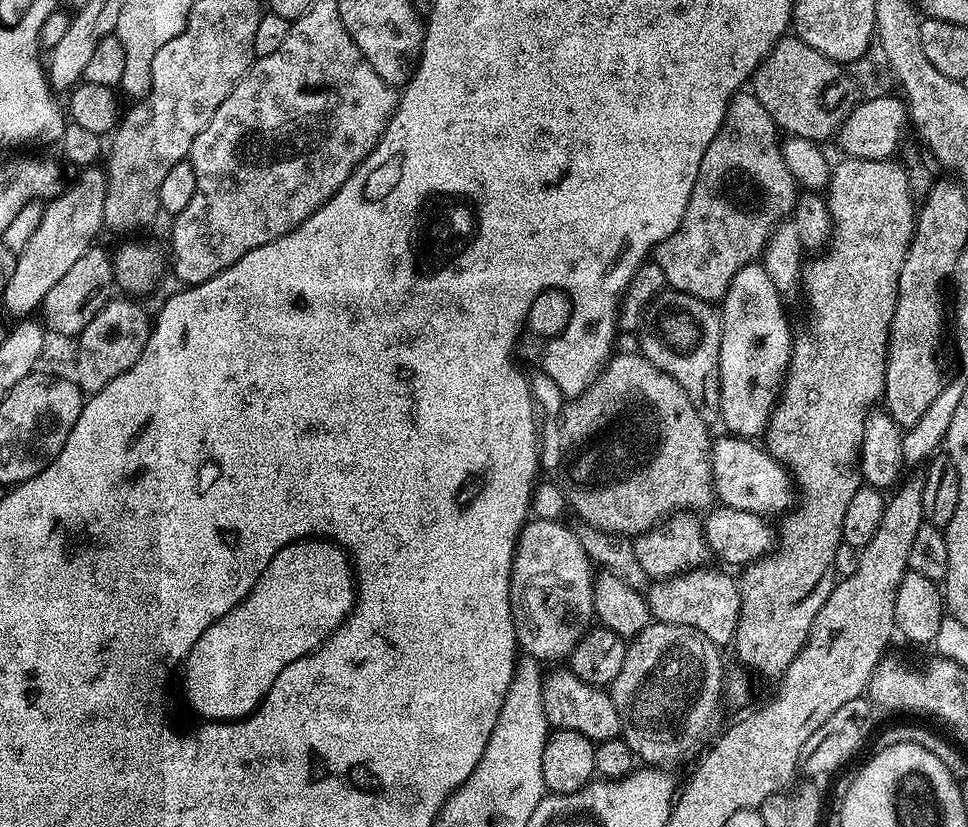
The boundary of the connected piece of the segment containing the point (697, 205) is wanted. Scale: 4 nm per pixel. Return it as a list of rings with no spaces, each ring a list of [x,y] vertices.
[[[751,90],[737,92],[728,104],[726,118],[714,142],[710,142],[706,154],[702,154],[702,166],[678,230],[654,250],[654,263],[662,266],[665,285],[673,292],[690,294],[699,300],[723,301],[734,276],[747,264],[755,264],[763,257],[772,231],[793,215],[797,199],[798,185],[786,164],[782,133],[774,118],[770,118],[766,106],[758,102]]]

